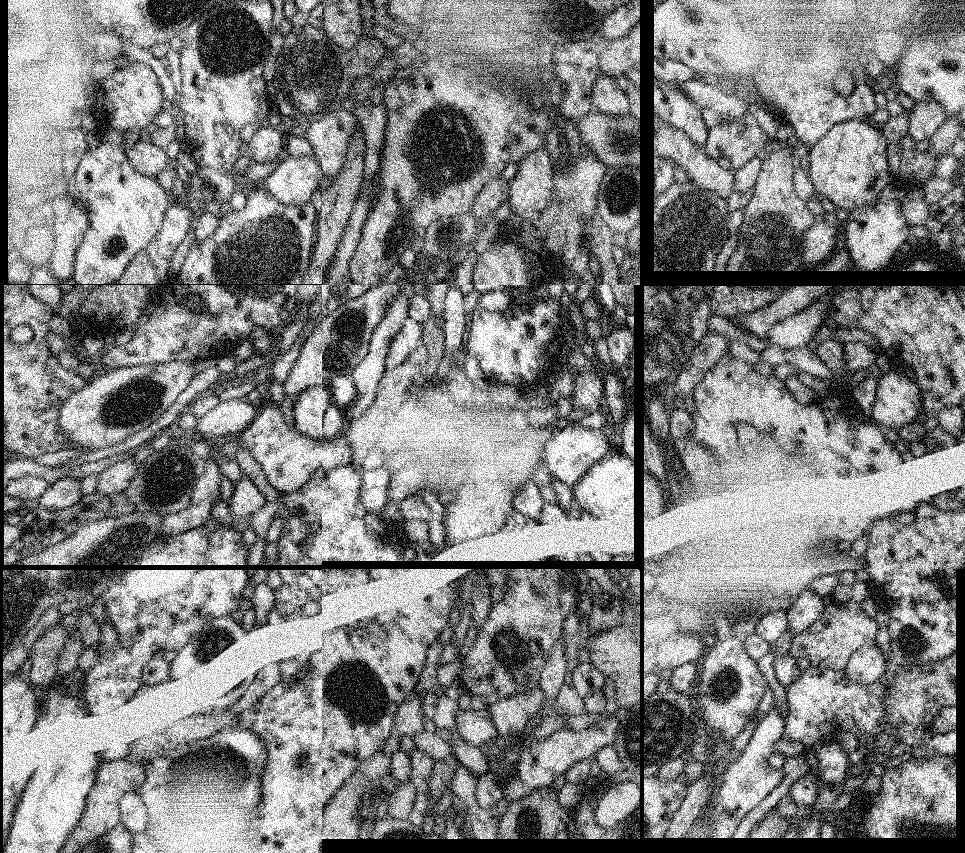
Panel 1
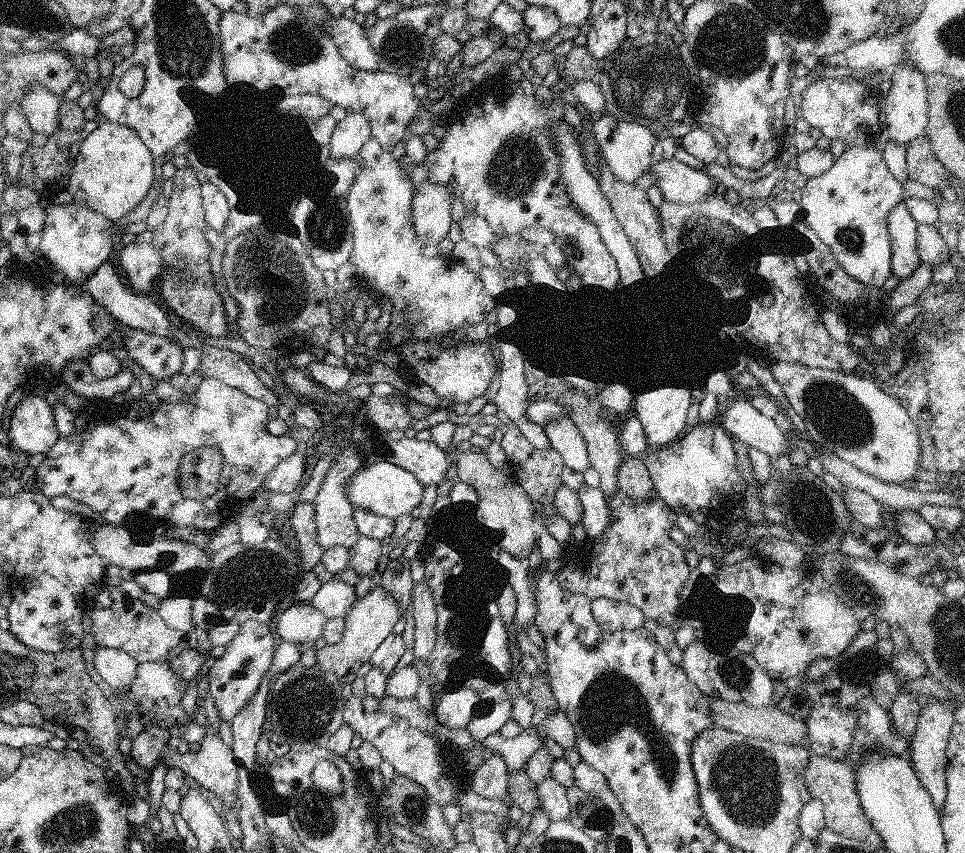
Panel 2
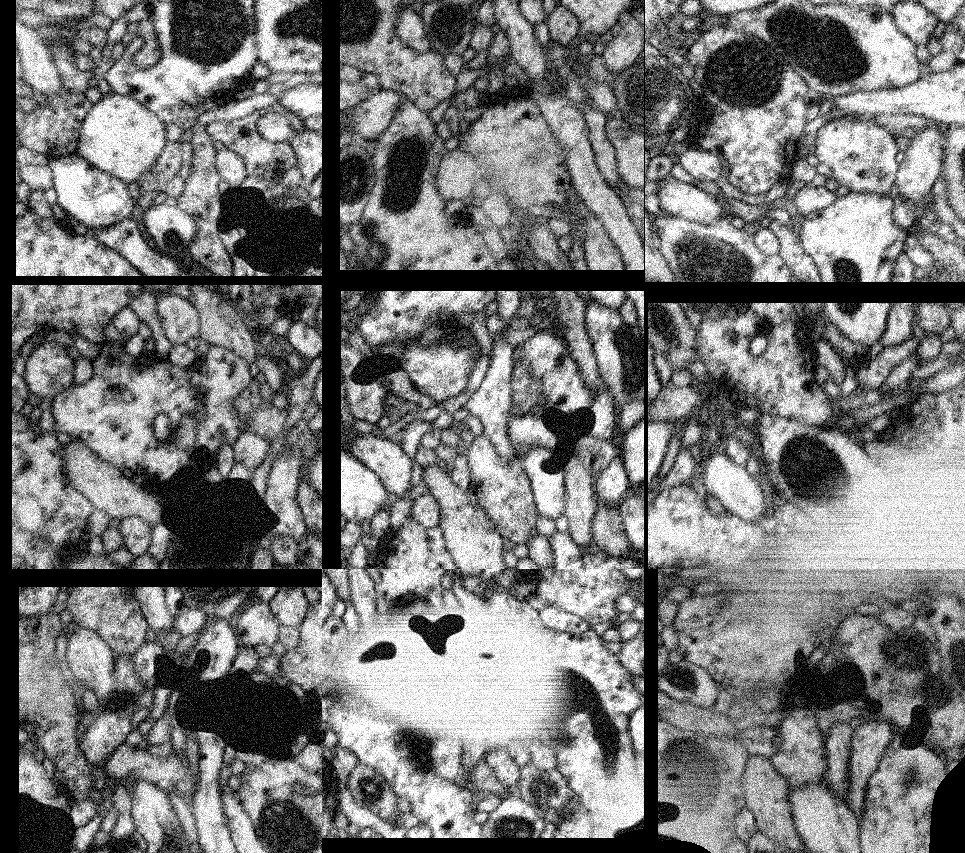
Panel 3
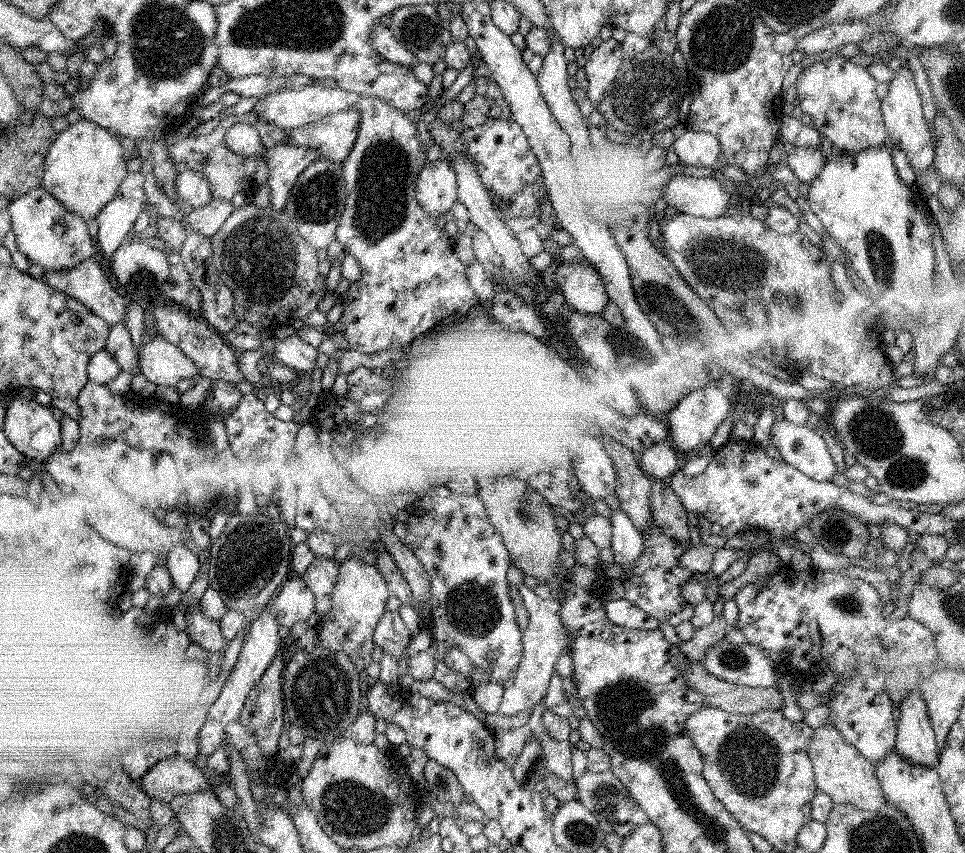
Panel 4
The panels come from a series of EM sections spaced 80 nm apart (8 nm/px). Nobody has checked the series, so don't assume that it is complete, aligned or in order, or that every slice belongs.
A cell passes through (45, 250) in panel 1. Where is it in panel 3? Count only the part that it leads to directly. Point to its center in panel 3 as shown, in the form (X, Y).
(933, 317)

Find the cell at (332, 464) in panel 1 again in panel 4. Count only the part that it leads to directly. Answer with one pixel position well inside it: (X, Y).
(669, 514)

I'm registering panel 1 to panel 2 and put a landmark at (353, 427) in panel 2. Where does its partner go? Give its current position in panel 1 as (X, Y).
(617, 410)

